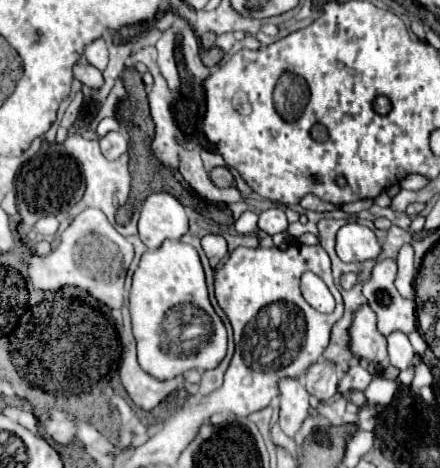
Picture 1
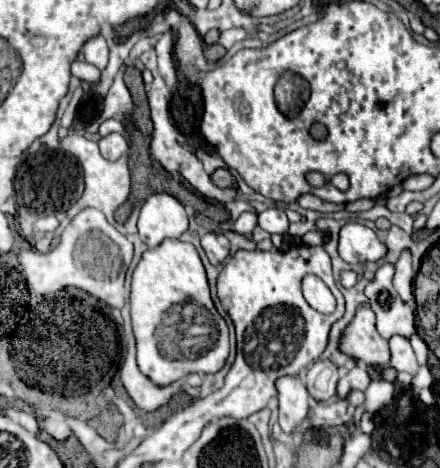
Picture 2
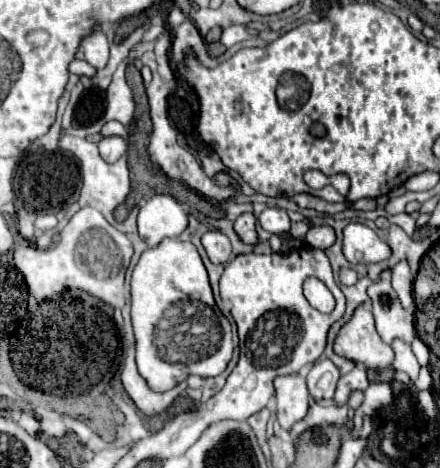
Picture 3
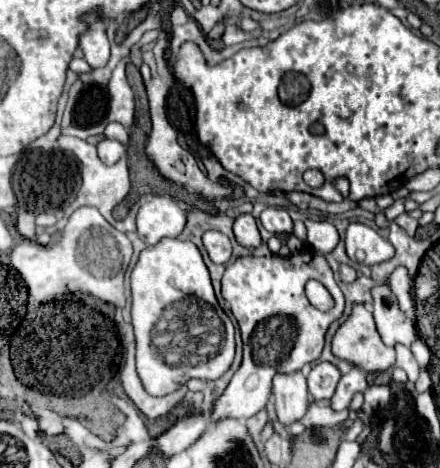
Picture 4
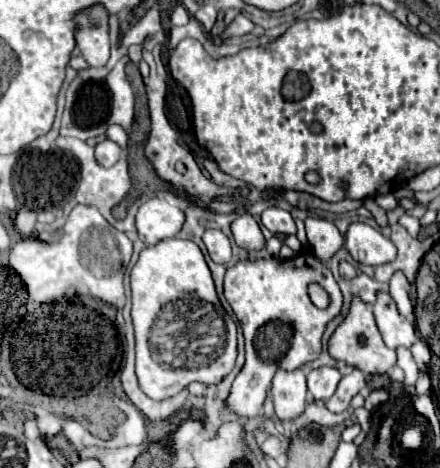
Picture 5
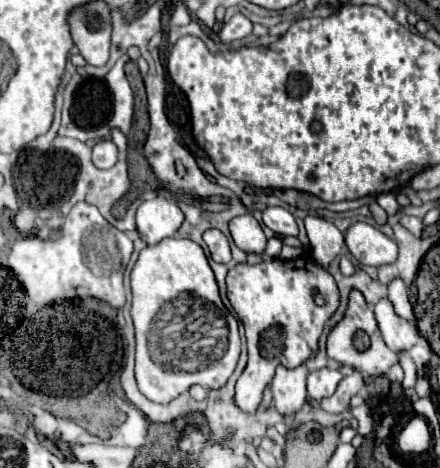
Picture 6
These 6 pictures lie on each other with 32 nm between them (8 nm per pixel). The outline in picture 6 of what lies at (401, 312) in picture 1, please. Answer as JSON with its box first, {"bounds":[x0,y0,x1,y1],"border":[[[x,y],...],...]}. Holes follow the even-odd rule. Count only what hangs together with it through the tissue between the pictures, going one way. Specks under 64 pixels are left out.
{"bounds":[374,298,416,354],"border":[[[382,298],[374,306],[374,314],[378,320],[378,328],[382,332],[382,338],[390,350],[400,354],[400,352],[408,352],[416,344],[414,328],[392,312],[392,304],[388,304],[388,298]]]}

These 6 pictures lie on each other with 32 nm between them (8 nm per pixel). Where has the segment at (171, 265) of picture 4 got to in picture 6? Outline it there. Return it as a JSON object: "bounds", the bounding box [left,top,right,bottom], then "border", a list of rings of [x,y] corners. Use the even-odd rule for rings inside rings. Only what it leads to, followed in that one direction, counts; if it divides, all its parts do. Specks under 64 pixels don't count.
{"bounds":[132,233,240,404],"border":[[[176,233],[174,236],[168,238],[168,240],[162,240],[160,244],[154,244],[154,246],[146,246],[144,250],[140,250],[138,254],[138,260],[132,268],[132,320],[134,320],[135,330],[135,377],[138,382],[138,390],[152,402],[158,402],[158,404],[168,404],[172,402],[174,398],[178,398],[182,392],[188,392],[190,386],[198,384],[206,390],[218,390],[222,388],[228,378],[232,376],[232,372],[236,370],[236,364],[238,364],[238,358],[240,358],[240,334],[238,334],[238,322],[234,320],[234,316],[226,310],[226,306],[222,304],[222,298],[220,298],[220,292],[218,292],[218,284],[216,284],[216,278],[214,278],[214,272],[208,264],[208,258],[204,254],[204,250],[192,242],[192,240],[182,240],[190,238],[178,238]]]}

